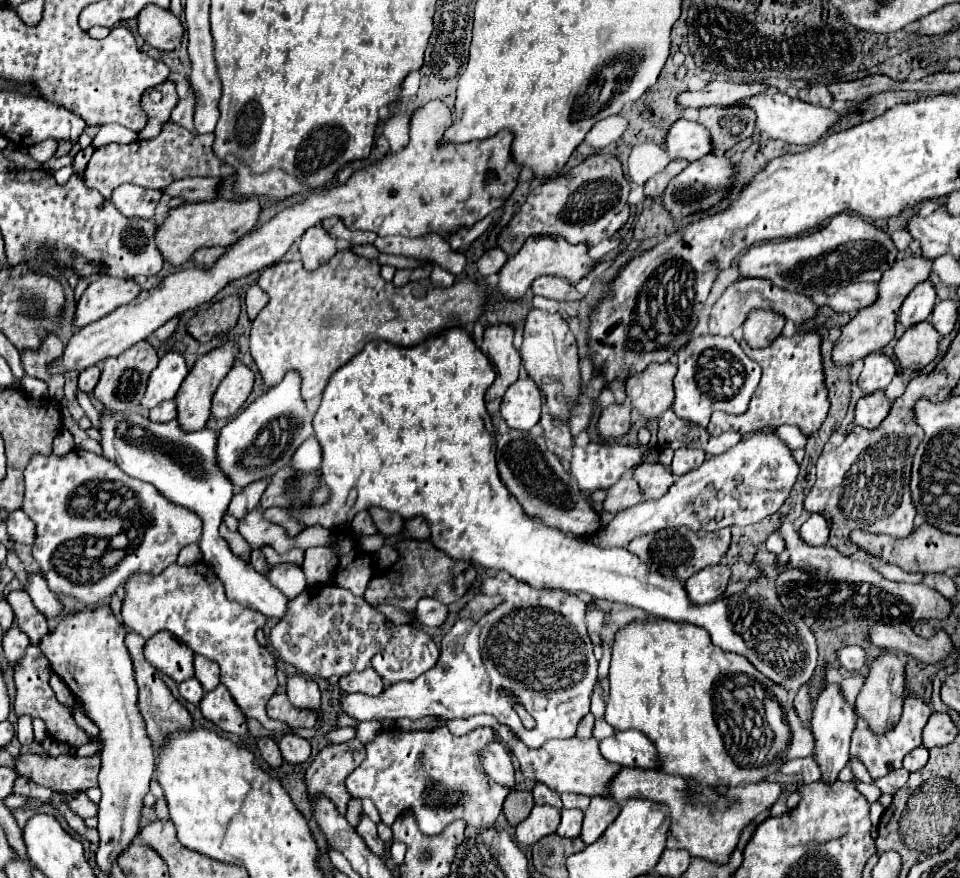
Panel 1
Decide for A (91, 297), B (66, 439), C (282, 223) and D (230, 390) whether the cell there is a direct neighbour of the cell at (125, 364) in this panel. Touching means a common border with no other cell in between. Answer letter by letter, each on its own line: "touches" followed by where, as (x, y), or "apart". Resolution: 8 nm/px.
A: apart
B: apart
C: touches (122, 351)
D: apart

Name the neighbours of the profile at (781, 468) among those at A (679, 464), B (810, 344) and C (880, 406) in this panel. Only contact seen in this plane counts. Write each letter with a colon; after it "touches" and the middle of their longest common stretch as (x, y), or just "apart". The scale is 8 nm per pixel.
A: touches (693, 468)
B: touches (758, 430)
C: apart

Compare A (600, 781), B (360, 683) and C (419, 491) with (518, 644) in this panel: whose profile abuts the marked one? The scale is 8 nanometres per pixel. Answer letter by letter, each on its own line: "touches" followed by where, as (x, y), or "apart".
A: touches (511, 730)
B: touches (366, 693)
C: touches (534, 587)

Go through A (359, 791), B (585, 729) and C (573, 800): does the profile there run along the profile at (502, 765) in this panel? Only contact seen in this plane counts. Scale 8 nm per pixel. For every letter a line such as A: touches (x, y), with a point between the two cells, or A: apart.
A: touches (485, 771)
B: apart
C: apart

